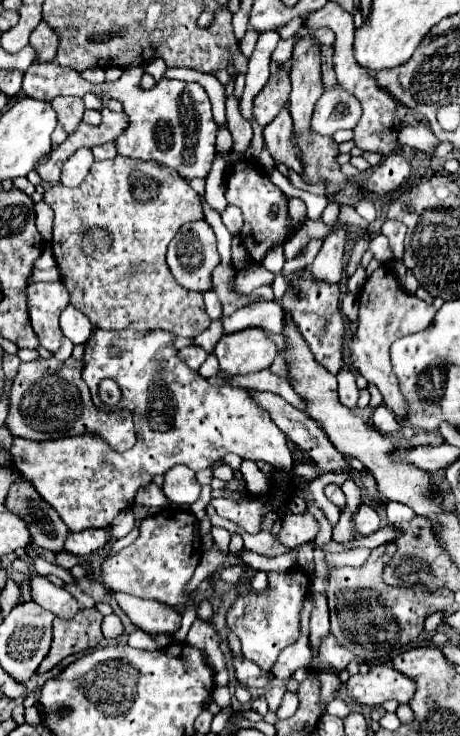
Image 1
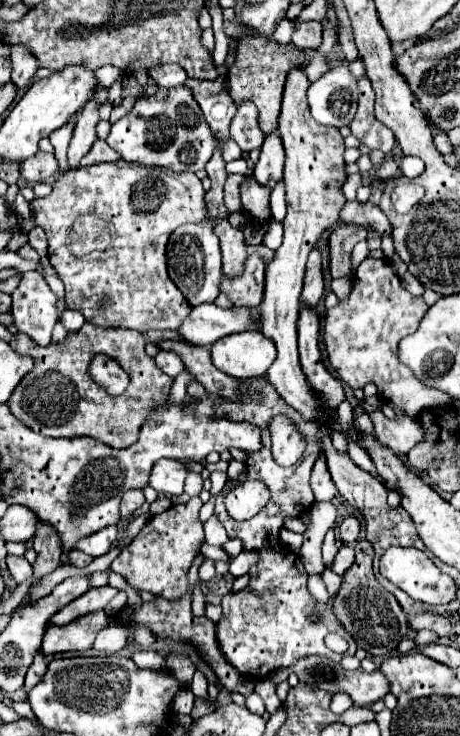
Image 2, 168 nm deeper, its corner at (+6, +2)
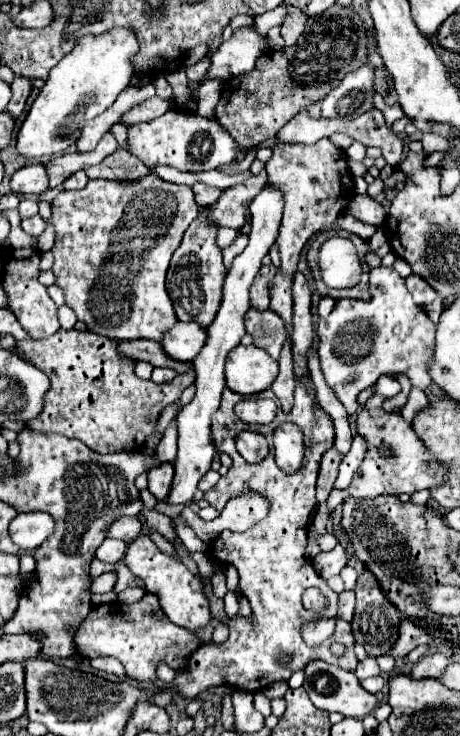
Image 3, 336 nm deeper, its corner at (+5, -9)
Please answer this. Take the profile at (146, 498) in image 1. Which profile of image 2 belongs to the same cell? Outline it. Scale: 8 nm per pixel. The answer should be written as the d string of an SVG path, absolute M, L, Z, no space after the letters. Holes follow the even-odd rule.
M131 489L129 493L125 493L125 497L121 499L121 519L129 521L133 517L133 513L145 503L145 497L143 497L143 491L141 489Z

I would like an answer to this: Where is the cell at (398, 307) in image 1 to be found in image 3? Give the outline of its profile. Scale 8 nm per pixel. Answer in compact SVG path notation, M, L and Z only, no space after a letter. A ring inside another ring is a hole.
M378 266L370 270L370 300L342 298L336 302L328 318L318 320L318 356L324 378L344 404L348 414L358 410L356 396L370 388L380 376L400 374L408 376L412 386L428 388L430 376L426 376L426 364L432 358L436 324L428 318L424 308L416 306L412 294L404 286L392 268Z

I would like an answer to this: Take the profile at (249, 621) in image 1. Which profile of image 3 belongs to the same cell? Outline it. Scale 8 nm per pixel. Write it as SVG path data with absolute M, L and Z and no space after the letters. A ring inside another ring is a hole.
M302 380L296 382L296 394L294 394L294 408L292 412L284 414L278 410L276 422L270 426L258 426L258 432L272 432L278 424L282 422L294 422L304 430L304 442L306 442L306 456L304 464L298 472L294 474L284 474L276 464L274 464L274 454L270 452L262 462L250 464L246 462L240 452L236 450L236 434L244 432L244 422L234 414L234 406L240 402L240 394L234 394L232 390L222 392L222 404L212 416L212 442L216 444L216 450L226 452L232 458L232 468L228 470L226 478L220 478L220 482L204 494L204 498L214 506L216 510L222 510L224 504L234 496L240 494L248 488L262 492L270 504L272 510L270 514L254 524L250 530L242 534L234 534L230 530L224 530L216 542L212 544L210 552L214 558L218 558L224 564L236 566L240 574L240 590L244 596L248 596L250 606L252 606L252 616L236 616L236 619L229 619L229 636L226 642L216 644L208 642L194 652L186 668L186 676L176 674L174 686L184 692L186 698L196 698L200 692L210 690L214 686L224 686L230 684L234 688L246 690L246 692L256 692L264 690L266 686L278 682L278 680L288 680L294 672L302 670L310 660L324 660L330 664L336 664L344 670L356 668L358 660L354 654L354 638L350 632L350 624L344 620L336 622L336 632L324 640L320 646L310 648L304 644L300 638L300 624L302 620L308 618L318 618L318 616L336 616L336 600L338 594L328 588L326 580L318 576L318 572L312 568L310 560L304 556L304 548L308 542L308 524L310 524L310 514L316 508L316 476L318 476L318 464L322 460L322 454L326 448L334 446L334 424L330 414L306 392L306 384ZM318 586L328 604L320 612L306 610L302 606L302 594L306 588ZM340 642L346 646L346 654L342 658L334 658L330 654L330 644ZM282 656L290 656L286 664L280 662Z

